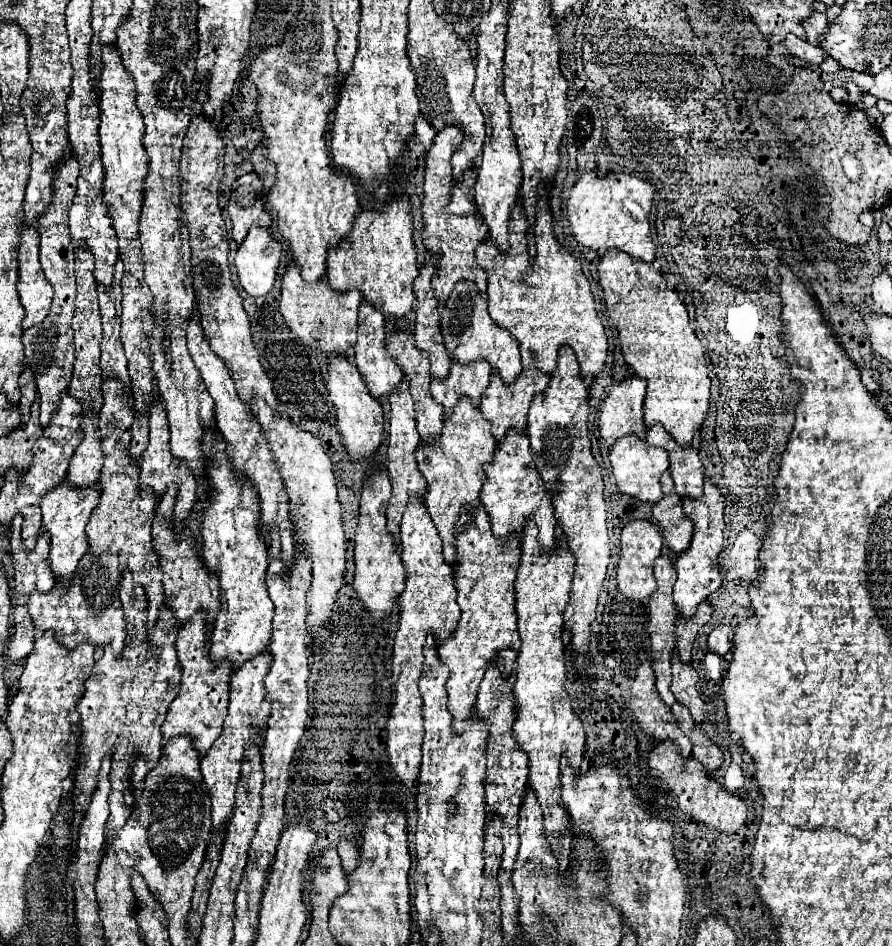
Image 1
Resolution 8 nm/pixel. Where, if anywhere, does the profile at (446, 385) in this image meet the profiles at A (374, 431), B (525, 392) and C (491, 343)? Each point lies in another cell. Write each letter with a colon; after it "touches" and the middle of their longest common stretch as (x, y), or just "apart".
A: apart
B: touches (486, 387)
C: touches (474, 360)

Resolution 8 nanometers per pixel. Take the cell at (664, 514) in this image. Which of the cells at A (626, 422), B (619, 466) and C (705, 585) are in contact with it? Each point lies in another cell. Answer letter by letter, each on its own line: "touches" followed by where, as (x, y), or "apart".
A: apart
B: touches (661, 486)
C: touches (692, 527)

